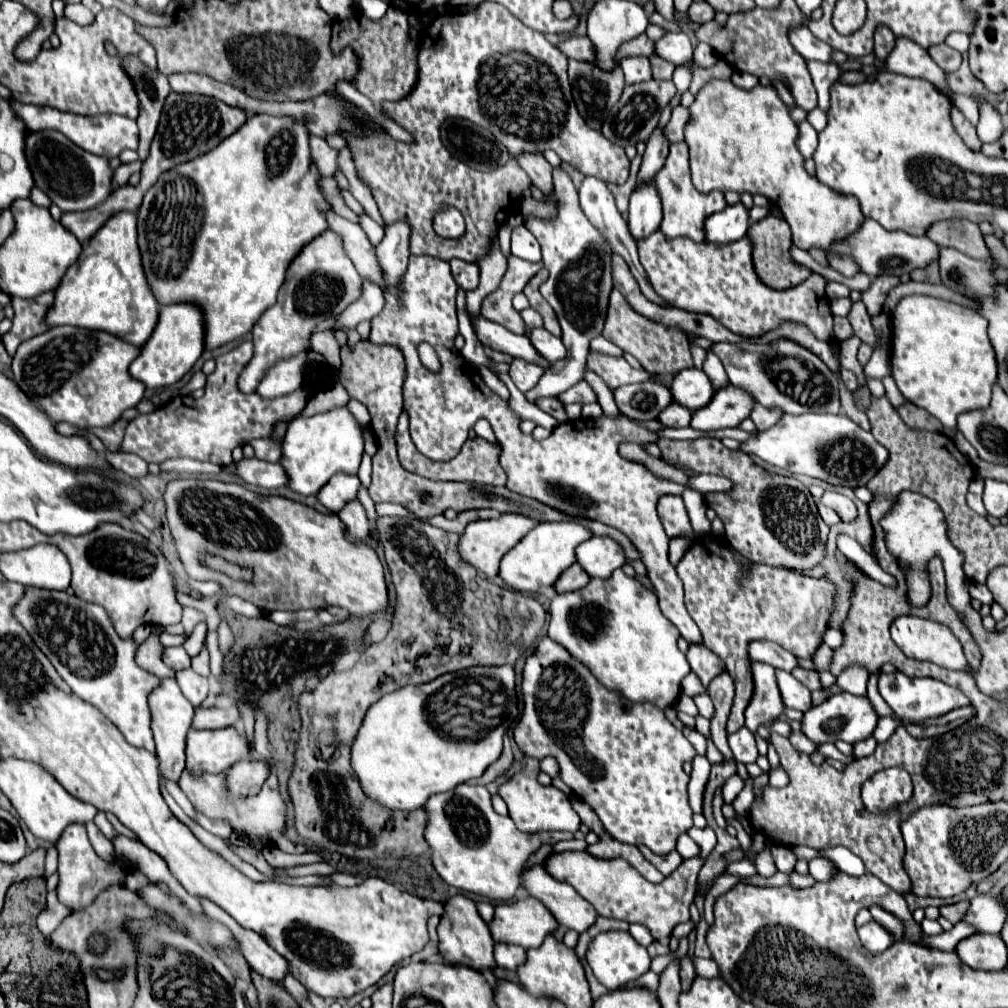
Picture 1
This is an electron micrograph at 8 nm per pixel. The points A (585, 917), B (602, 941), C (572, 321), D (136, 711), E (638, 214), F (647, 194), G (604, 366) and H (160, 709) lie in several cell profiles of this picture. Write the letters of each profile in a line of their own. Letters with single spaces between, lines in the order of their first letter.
A
B
C
D
E F
G
H

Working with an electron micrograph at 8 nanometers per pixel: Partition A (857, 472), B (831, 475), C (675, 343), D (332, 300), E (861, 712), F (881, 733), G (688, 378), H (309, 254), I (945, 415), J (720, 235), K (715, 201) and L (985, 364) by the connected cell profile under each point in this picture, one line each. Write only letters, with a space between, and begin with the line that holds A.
A B
C
D H
E
F
G
I L
J
K

